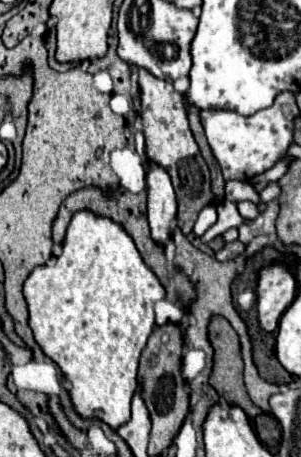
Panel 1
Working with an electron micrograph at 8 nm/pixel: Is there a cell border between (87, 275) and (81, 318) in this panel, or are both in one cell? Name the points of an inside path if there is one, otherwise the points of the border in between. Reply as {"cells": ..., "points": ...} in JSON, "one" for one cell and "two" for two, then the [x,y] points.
{"cells":"one","points":[[79,298]]}

